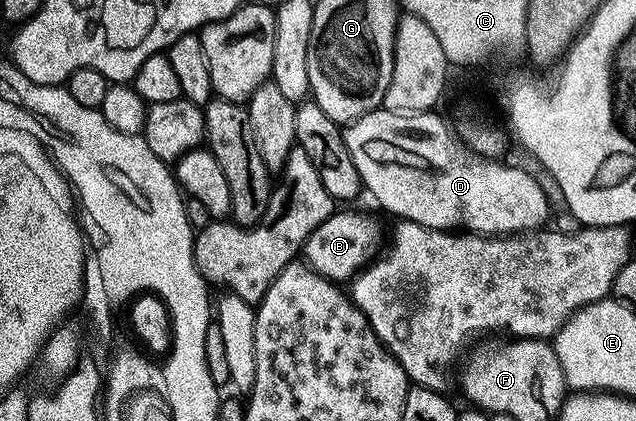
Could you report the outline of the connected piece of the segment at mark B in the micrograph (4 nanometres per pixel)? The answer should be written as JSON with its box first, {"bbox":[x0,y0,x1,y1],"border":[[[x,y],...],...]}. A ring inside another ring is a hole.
{"bbox":[303,207,385,283],"border":[[[343,207],[325,219],[303,245],[306,264],[323,277],[336,283],[350,282],[360,269],[367,268],[385,245],[385,229],[367,213],[358,213],[355,207]],[[343,209],[343,210],[342,210]]]}

